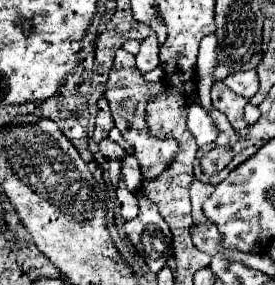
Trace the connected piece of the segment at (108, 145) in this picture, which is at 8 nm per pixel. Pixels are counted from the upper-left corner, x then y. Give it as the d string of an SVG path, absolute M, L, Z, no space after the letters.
M104 139L104 141L100 143L100 151L102 151L102 155L104 155L106 159L122 159L122 157L126 155L124 149L122 149L118 143L110 141L110 139Z

